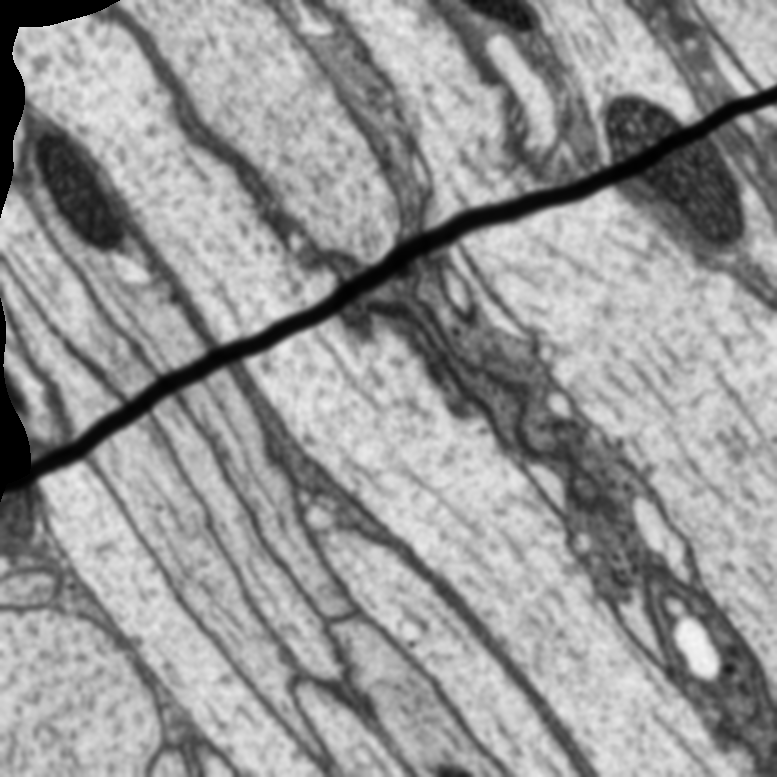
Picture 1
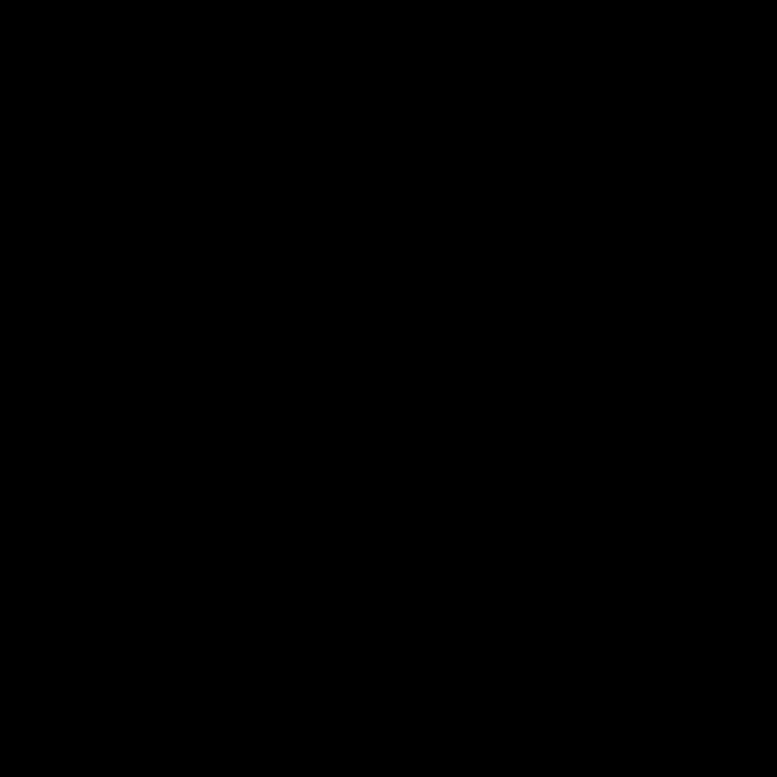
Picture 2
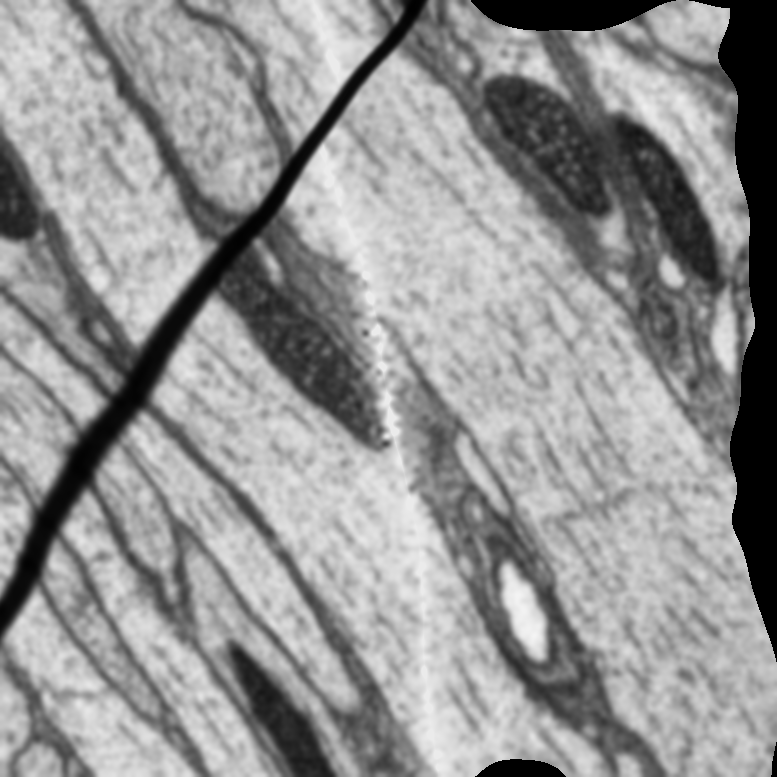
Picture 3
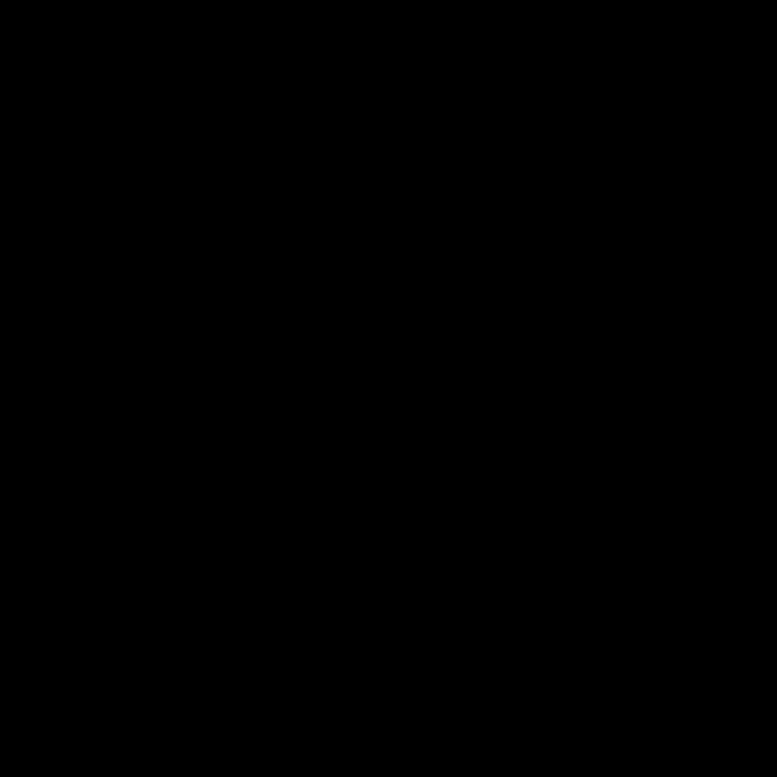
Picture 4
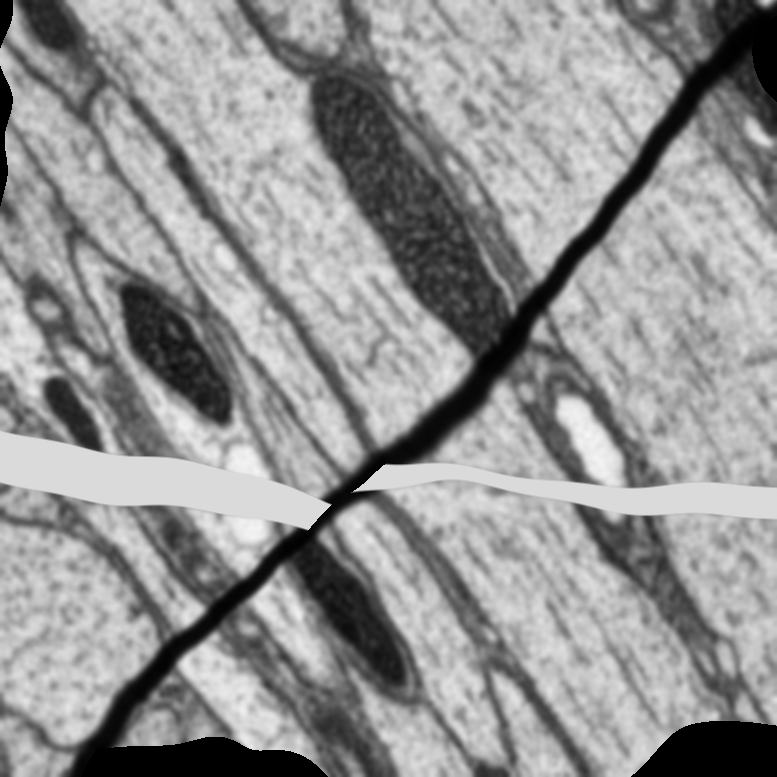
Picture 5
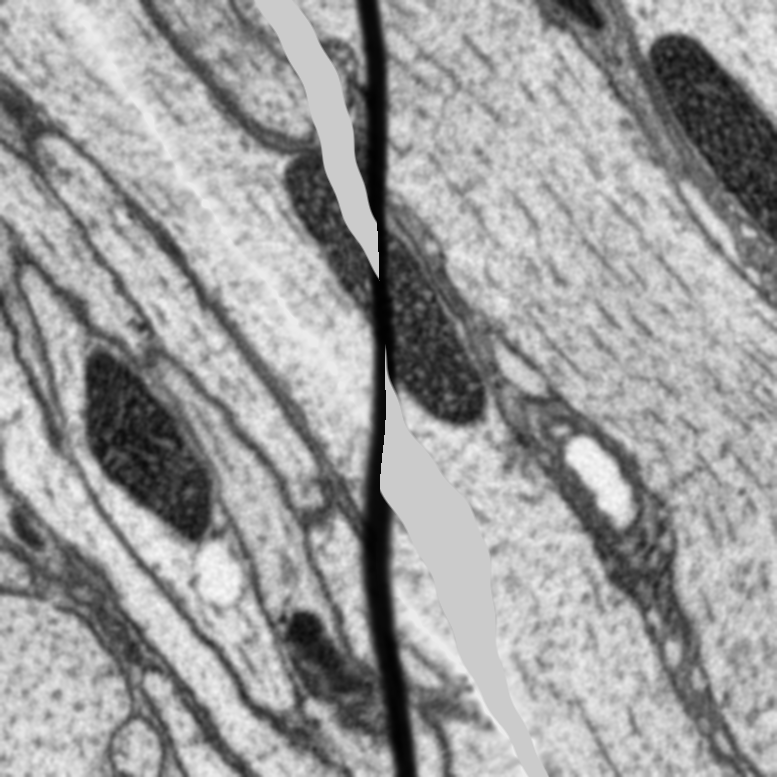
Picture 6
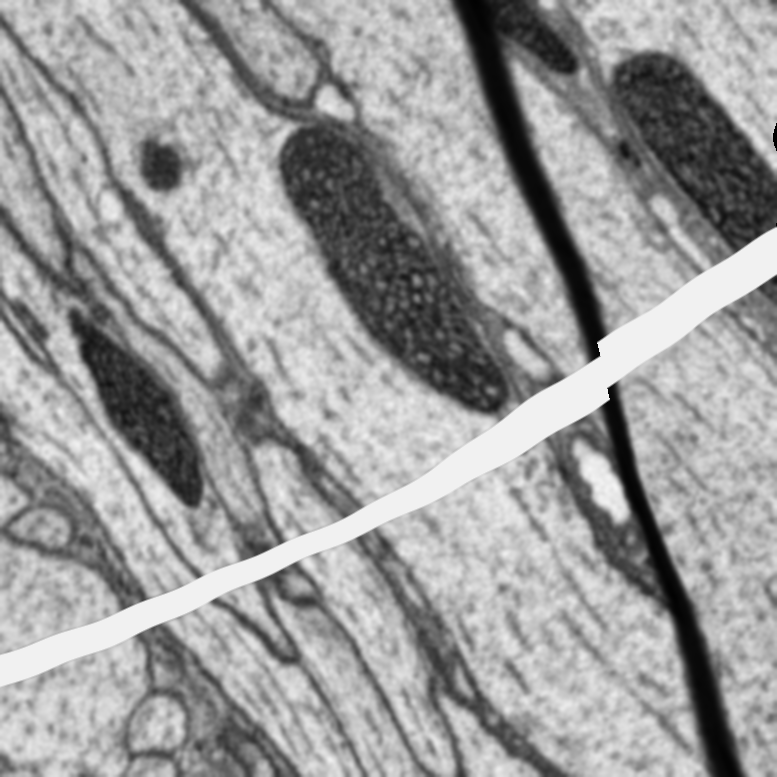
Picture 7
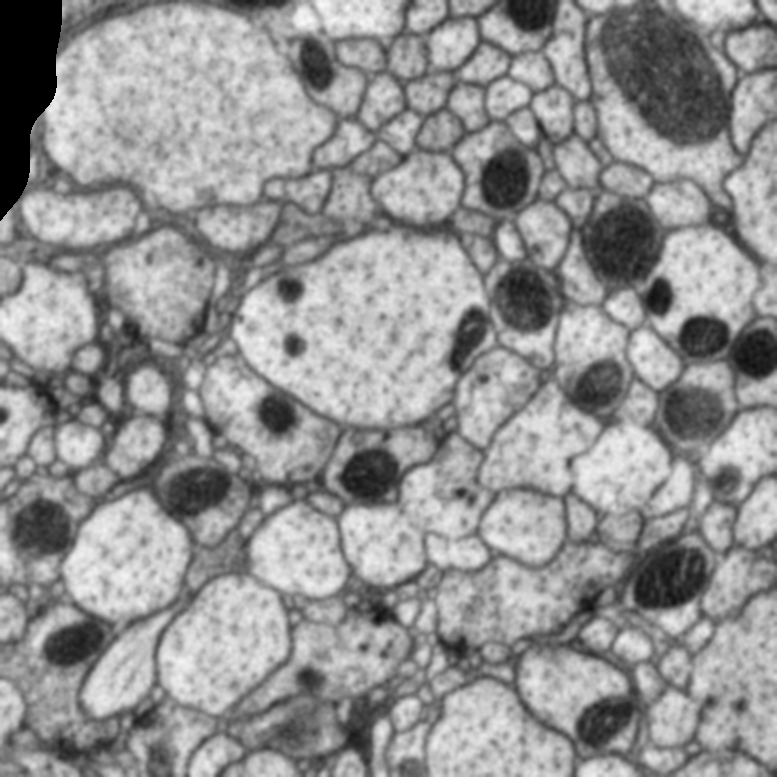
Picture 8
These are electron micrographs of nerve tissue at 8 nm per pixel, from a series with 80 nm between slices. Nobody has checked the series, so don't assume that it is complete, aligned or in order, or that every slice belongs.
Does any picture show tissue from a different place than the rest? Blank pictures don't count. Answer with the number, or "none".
8

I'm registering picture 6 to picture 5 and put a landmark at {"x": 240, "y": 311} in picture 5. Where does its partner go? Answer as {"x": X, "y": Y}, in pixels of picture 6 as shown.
{"x": 223, "y": 394}

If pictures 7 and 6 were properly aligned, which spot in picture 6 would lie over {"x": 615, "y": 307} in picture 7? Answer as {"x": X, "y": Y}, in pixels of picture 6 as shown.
{"x": 649, "y": 280}

